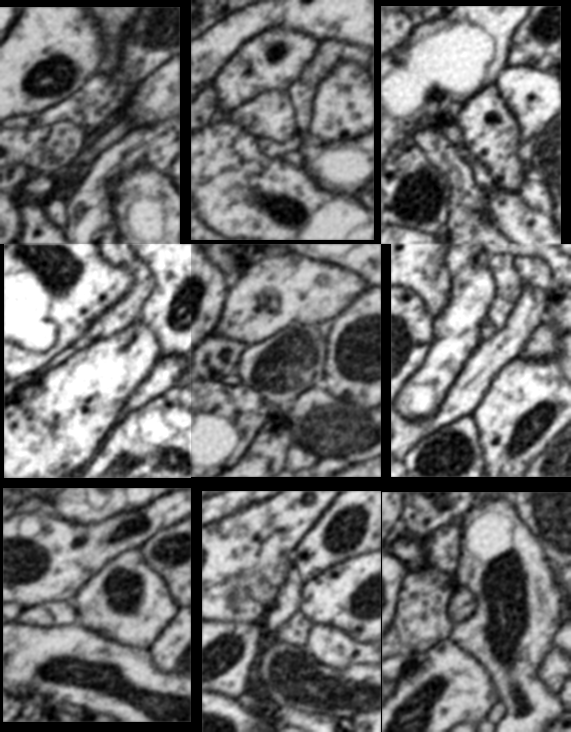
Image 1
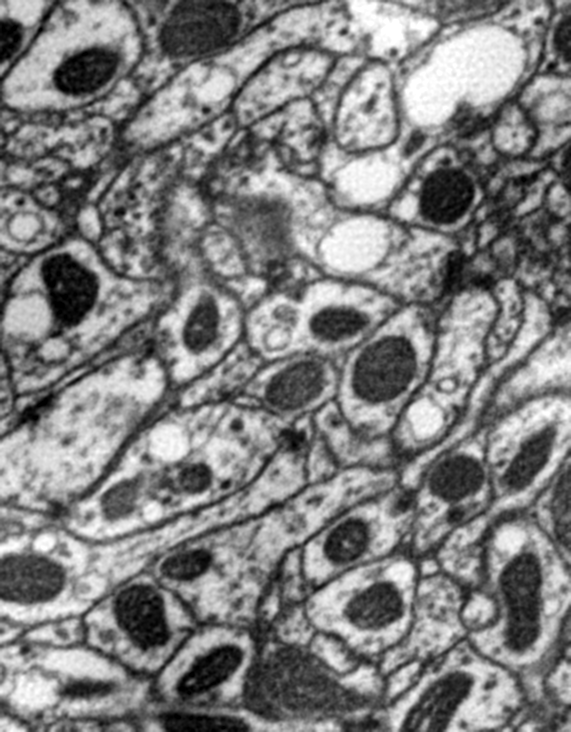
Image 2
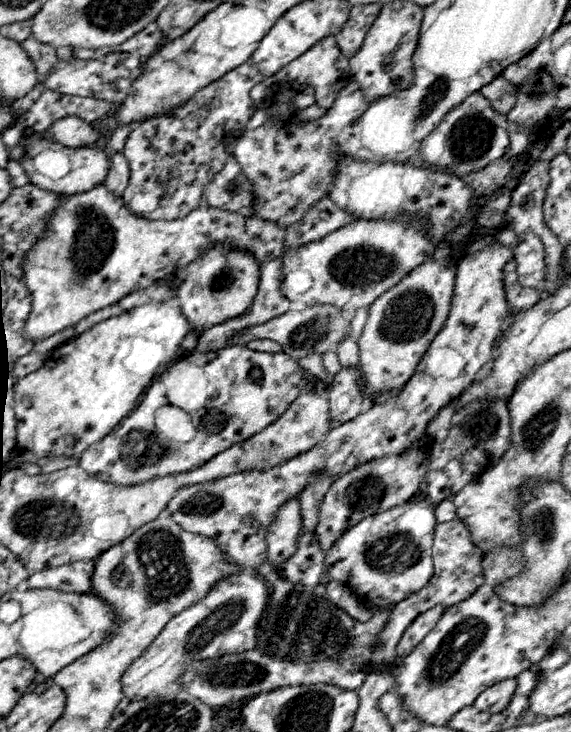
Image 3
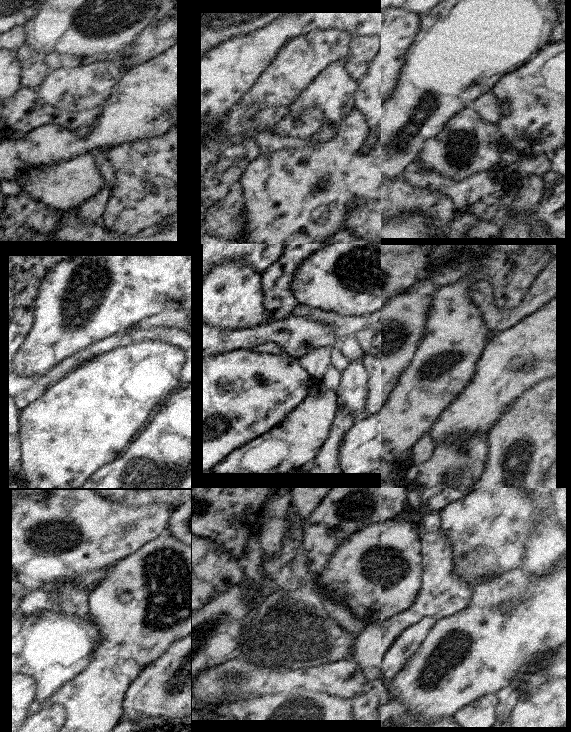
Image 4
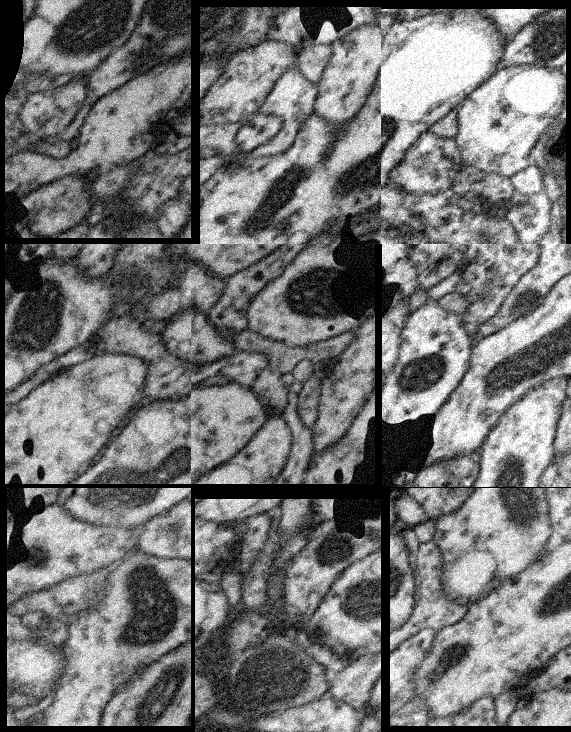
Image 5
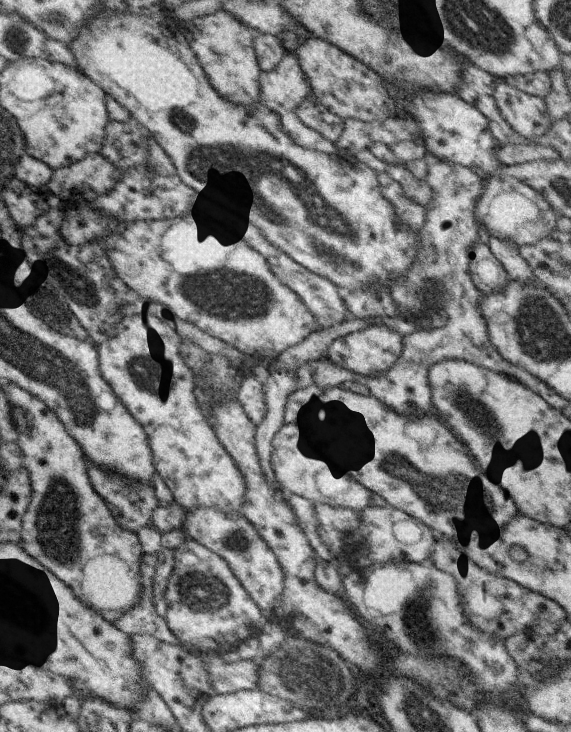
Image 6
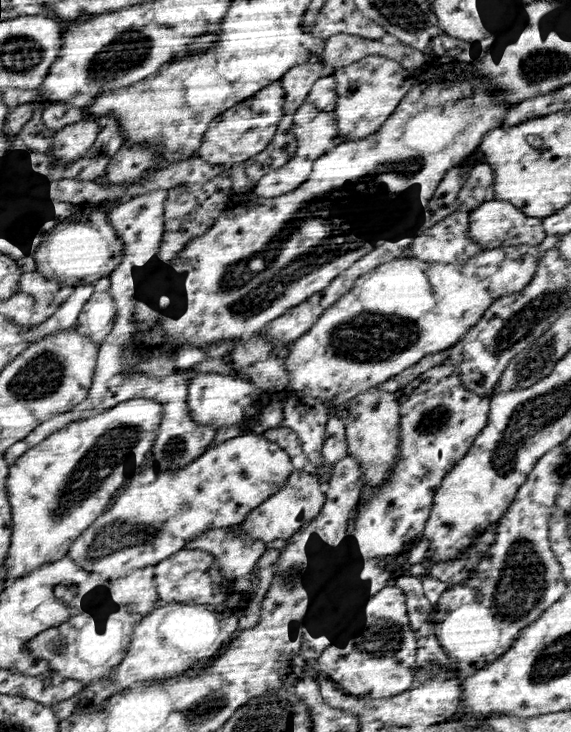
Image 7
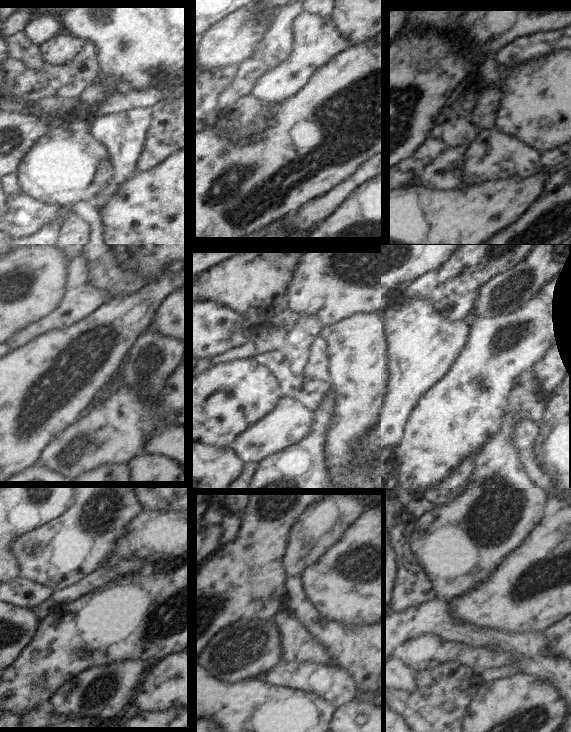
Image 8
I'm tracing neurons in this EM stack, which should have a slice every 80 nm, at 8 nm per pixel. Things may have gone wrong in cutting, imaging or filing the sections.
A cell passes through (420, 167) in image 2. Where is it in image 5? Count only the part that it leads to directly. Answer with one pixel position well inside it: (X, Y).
(430, 165)

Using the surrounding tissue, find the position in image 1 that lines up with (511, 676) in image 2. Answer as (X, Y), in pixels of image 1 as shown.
(497, 671)

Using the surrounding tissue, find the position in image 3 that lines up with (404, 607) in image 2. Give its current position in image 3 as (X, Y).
(421, 553)

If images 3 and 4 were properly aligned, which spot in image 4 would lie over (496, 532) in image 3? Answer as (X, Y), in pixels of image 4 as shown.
(481, 548)

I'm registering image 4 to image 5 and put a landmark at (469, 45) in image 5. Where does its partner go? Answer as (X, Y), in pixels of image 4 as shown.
(513, 22)

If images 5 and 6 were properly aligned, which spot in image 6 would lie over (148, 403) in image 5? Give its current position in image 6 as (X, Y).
(427, 407)

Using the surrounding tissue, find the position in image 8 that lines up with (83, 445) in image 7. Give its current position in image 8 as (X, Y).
(57, 347)

